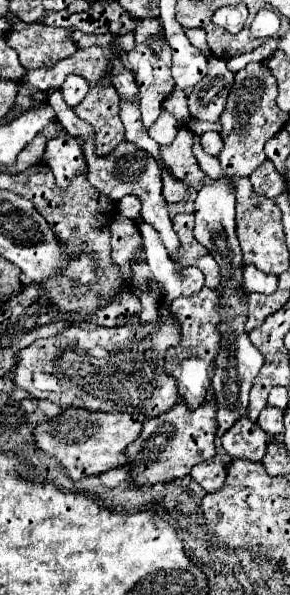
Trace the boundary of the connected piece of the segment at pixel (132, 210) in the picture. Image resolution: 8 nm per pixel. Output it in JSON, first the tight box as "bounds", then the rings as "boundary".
{"bounds":[119,194,141,218],"boundary":[[[129,194],[119,200],[119,214],[125,218],[139,218],[141,214],[141,198],[135,194]]]}

